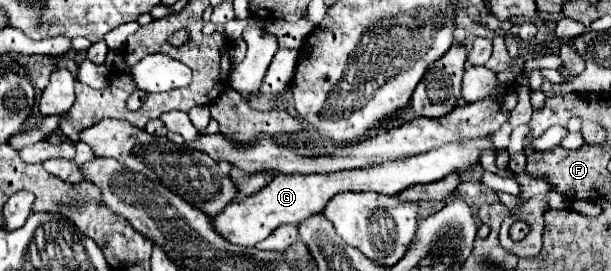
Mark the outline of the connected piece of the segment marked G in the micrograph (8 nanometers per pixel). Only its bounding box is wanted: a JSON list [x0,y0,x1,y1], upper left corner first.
[215,134,497,246]

